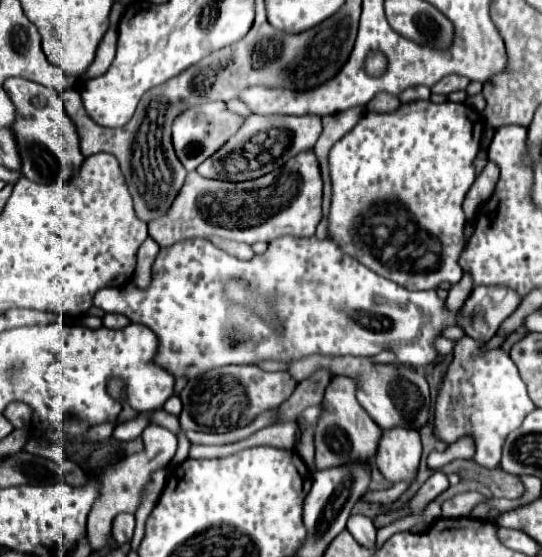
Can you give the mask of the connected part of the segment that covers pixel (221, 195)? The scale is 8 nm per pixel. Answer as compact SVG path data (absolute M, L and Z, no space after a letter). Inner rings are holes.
M305 150L291 160L287 160L281 168L249 182L221 182L221 180L205 180L197 172L189 172L181 192L177 194L175 202L171 204L169 212L163 218L157 218L149 224L149 236L161 246L167 248L185 238L207 238L207 236L221 236L245 244L253 242L271 242L279 236L313 236L315 228L321 220L321 200L323 200L323 180L319 162L313 150Z

